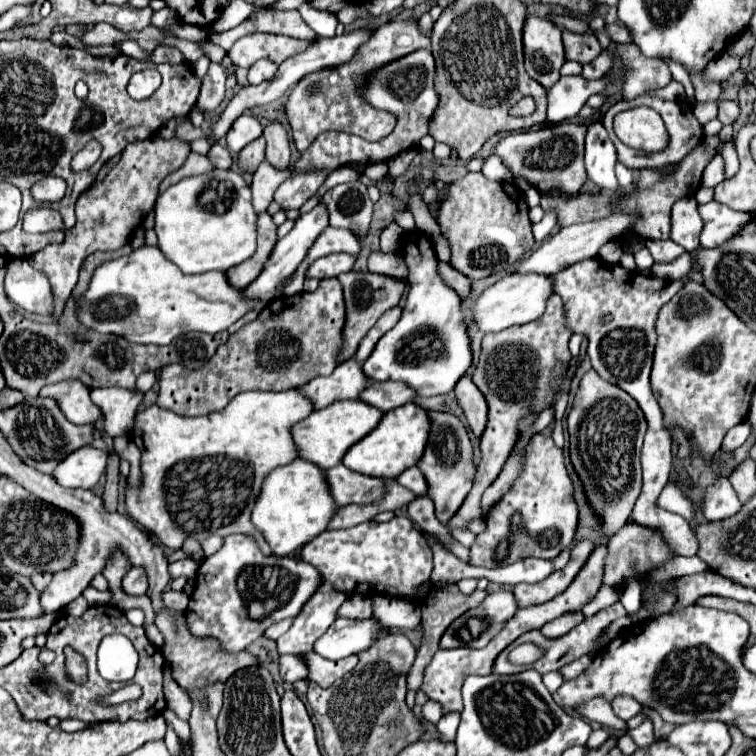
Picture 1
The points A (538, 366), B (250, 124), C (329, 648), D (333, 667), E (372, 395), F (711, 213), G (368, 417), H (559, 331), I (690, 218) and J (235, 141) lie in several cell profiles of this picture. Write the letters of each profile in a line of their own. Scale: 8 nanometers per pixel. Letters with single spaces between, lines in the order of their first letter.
A H
B J
C
D
E
F
G
I

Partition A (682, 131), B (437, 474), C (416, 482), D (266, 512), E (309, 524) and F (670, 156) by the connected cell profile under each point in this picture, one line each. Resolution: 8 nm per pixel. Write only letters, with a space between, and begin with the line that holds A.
A F
B
C
D E

